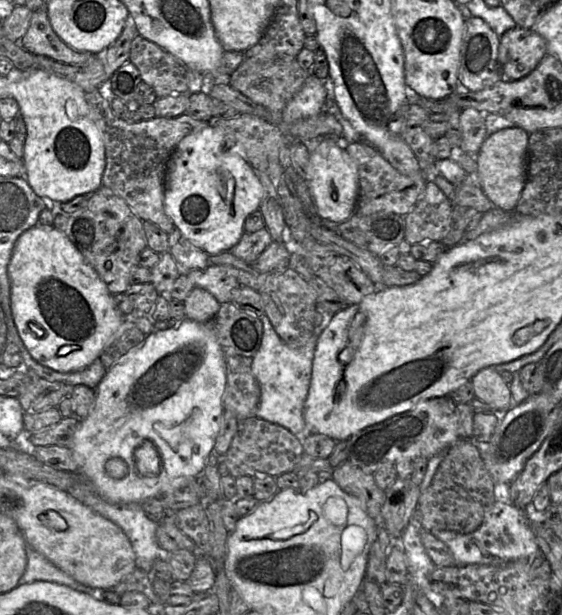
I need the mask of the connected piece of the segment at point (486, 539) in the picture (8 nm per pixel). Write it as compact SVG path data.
M496 501L485 514L480 527L472 533L432 529L429 531L452 552L455 566L470 564L503 566L518 559L535 556L539 551L532 525L524 510Z

